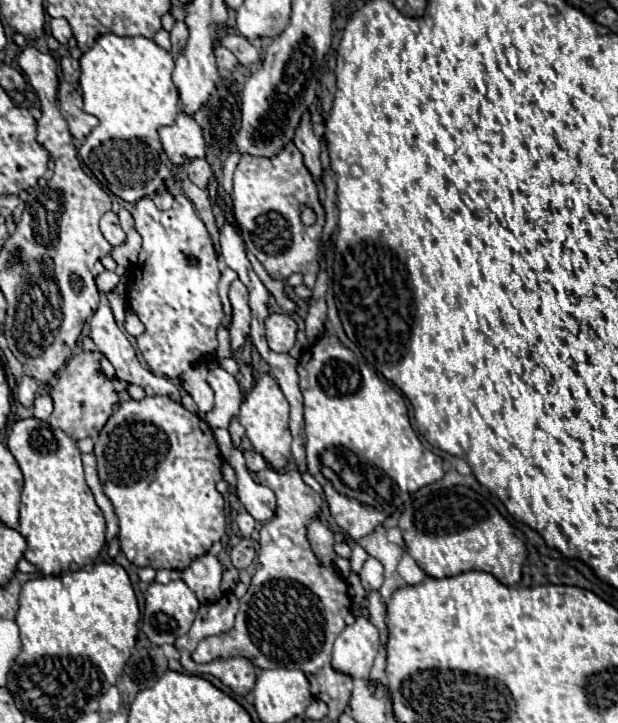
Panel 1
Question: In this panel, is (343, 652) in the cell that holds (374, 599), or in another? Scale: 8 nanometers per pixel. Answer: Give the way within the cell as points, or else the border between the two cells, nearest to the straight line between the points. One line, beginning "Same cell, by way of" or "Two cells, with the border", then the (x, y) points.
Two cells, with the border (367, 616), (367, 618), (379, 630), (382, 647)

